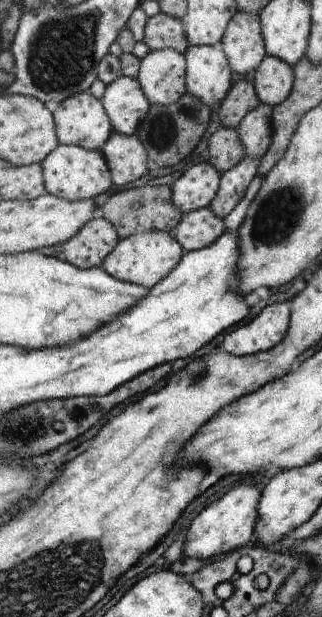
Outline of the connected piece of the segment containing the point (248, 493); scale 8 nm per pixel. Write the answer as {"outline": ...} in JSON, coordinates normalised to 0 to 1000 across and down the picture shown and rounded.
{"outline":[[[776,776],[748,786],[711,793],[705,801],[674,814],[646,817],[609,841],[599,841],[575,877],[571,896],[593,904],[637,909],[693,903],[717,893],[770,885],[792,875],[798,849],[798,822],[811,807],[817,784],[789,783]]]}

